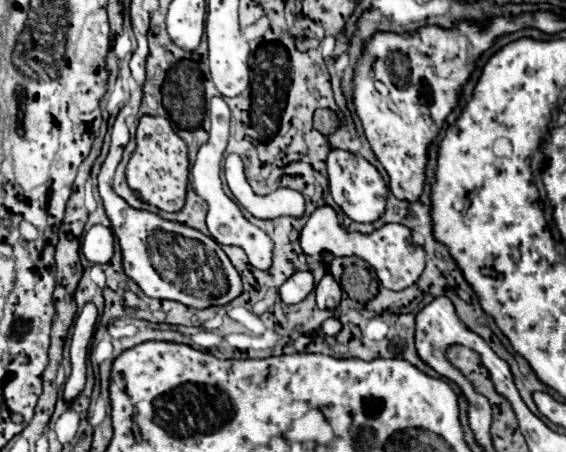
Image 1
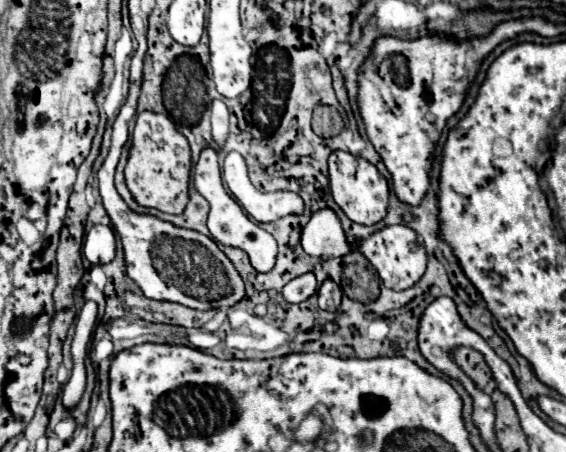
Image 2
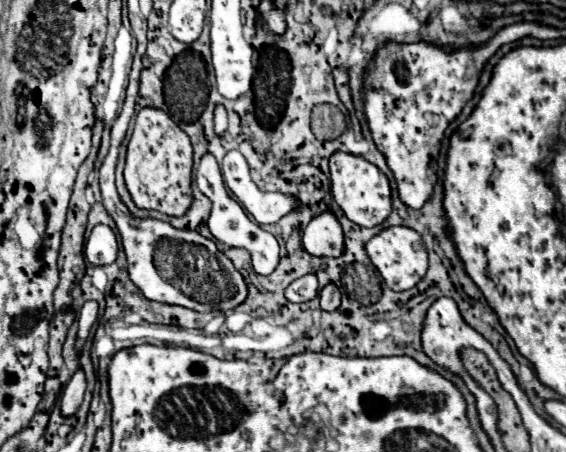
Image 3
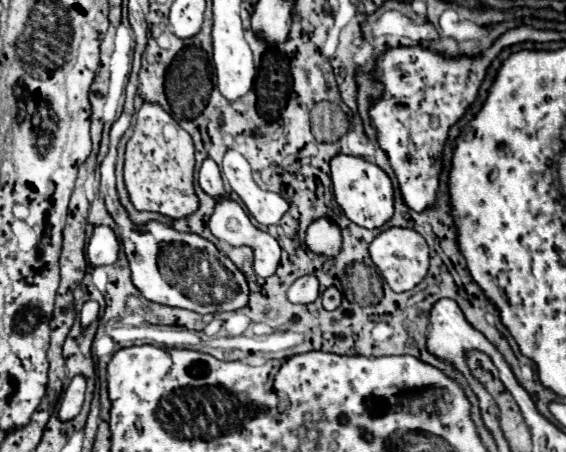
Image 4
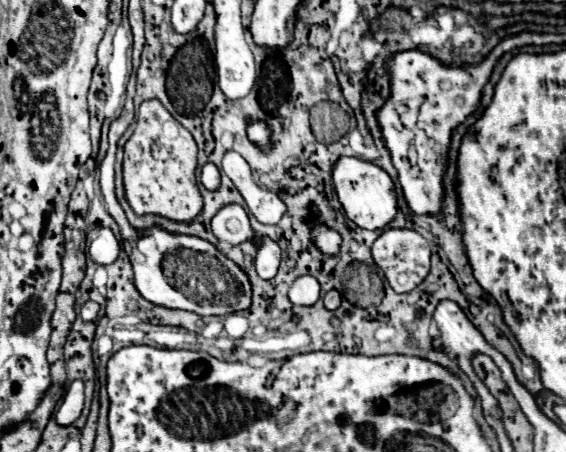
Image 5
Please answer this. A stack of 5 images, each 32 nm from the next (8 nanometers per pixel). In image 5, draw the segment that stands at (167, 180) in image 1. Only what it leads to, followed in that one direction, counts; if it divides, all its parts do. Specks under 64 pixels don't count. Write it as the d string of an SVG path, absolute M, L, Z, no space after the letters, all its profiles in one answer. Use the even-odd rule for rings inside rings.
M144 100L138 108L136 130L124 144L124 190L126 200L136 216L158 214L174 222L192 224L202 214L204 200L196 180L198 146L190 130L186 130L160 100Z

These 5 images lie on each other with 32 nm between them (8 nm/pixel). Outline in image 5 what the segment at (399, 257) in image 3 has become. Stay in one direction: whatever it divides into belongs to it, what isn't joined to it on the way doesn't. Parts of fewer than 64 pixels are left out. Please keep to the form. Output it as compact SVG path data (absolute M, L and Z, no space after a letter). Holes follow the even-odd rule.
M390 228L384 231L380 238L374 242L372 254L374 254L374 262L382 268L384 276L388 278L390 286L396 292L410 292L430 272L432 244L415 230Z

